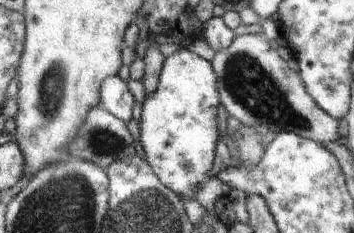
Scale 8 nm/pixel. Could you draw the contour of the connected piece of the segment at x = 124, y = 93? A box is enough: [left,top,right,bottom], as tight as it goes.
[101,74,136,120]

